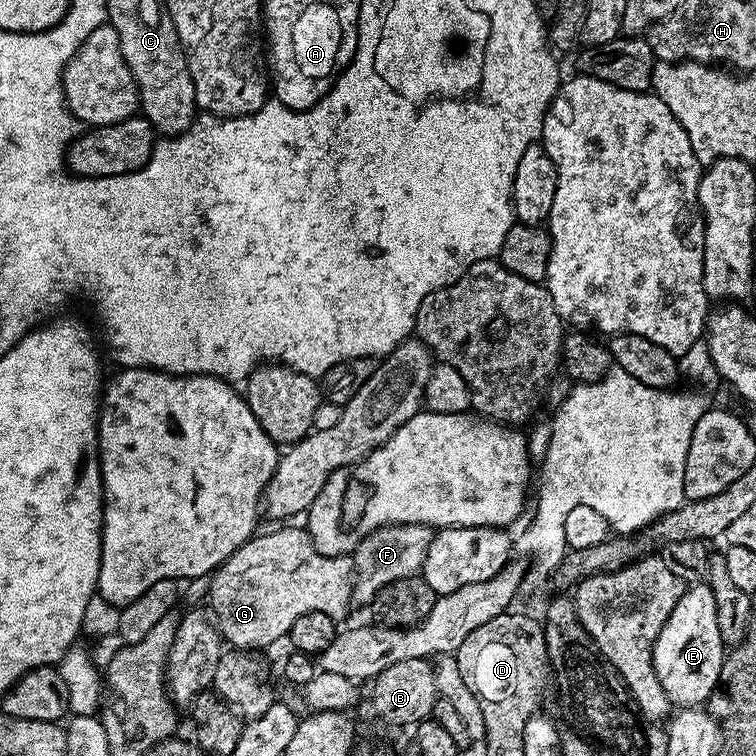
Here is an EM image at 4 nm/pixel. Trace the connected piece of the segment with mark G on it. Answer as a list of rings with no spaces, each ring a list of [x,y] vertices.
[[[276,526],[273,532],[261,531],[247,540],[225,564],[221,564],[211,573],[208,584],[208,604],[212,607],[211,615],[218,625],[218,631],[233,649],[264,648],[275,640],[287,637],[294,618],[302,614],[321,612],[330,614],[340,622],[348,612],[348,603],[354,600],[354,560],[351,555],[323,556],[303,527]]]

